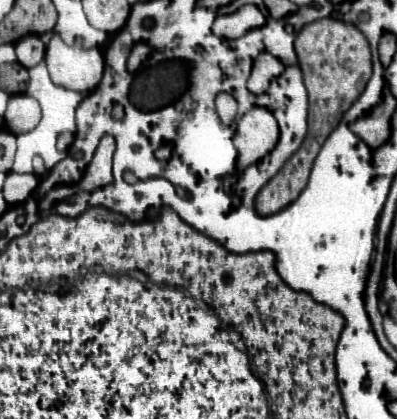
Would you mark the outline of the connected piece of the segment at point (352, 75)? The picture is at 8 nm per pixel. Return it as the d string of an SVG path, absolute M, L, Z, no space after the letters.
M320 19L298 33L294 47L308 89L308 135L302 147L294 153L294 161L314 161L326 137L362 95L372 75L370 45L356 27L336 19Z

